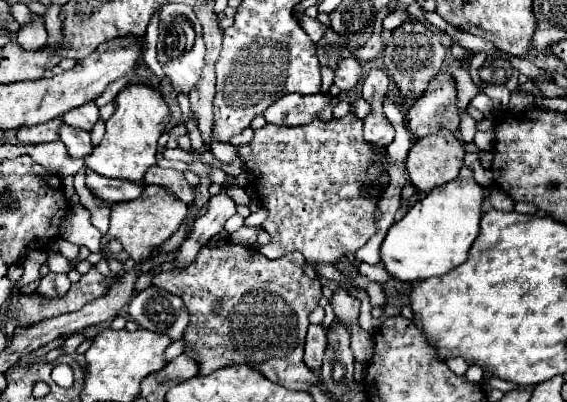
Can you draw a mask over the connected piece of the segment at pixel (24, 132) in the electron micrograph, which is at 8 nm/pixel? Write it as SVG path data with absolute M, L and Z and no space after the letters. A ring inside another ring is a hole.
M57 117L53 121L47 121L47 123L41 123L41 125L31 125L31 127L21 127L17 131L17 139L27 145L37 145L37 143L49 143L49 141L57 141L59 137L59 127L61 127L63 119Z

